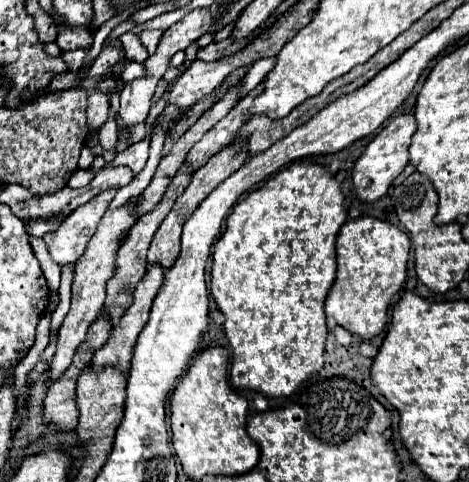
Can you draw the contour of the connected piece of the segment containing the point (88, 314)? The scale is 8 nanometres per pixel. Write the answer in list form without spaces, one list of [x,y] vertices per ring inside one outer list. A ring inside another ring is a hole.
[[[134,196],[130,198],[126,204],[122,204],[120,208],[116,210],[108,210],[100,224],[98,224],[98,230],[96,234],[92,236],[84,256],[76,262],[76,274],[74,274],[74,284],[72,284],[72,306],[70,306],[70,312],[68,316],[64,318],[64,324],[60,328],[60,334],[58,334],[58,350],[54,354],[54,360],[50,362],[50,382],[56,382],[64,370],[70,366],[72,362],[72,356],[76,352],[76,348],[84,342],[86,338],[86,332],[90,328],[90,324],[96,320],[98,312],[102,310],[104,306],[104,298],[106,298],[106,282],[112,278],[112,274],[116,272],[116,250],[122,246],[124,242],[124,236],[128,234],[128,230],[136,224],[138,220],[138,210],[136,210],[136,204],[140,202],[142,196]]]

